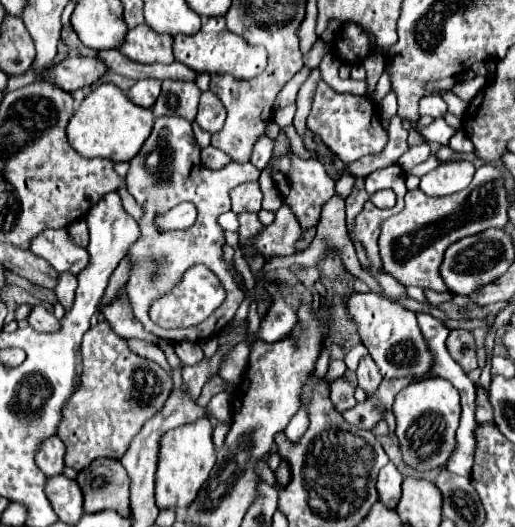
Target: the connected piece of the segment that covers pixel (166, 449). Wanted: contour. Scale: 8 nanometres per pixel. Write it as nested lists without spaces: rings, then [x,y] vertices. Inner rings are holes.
[[[200,417],[192,423],[180,425],[160,439],[160,451],[158,451],[158,469],[156,469],[156,505],[158,509],[178,509],[188,507],[198,489],[208,479],[210,469],[214,467],[216,453],[212,443],[212,423],[206,417]]]

